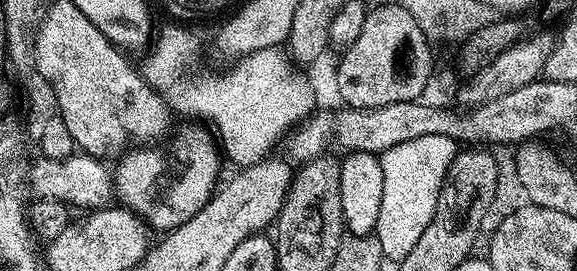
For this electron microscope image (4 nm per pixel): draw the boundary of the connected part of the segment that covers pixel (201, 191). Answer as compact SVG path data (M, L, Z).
M191 124L188 128L181 129L179 133L176 131L170 137L171 145L167 149L159 148L163 146L135 146L122 153L117 160L119 165L114 165L113 168L113 192L118 203L142 216L152 229L170 230L178 224L189 222L189 218L193 218L193 214L197 214L197 210L204 208L211 199L217 188L215 179L219 176L221 149L216 137L206 127L204 128Z

